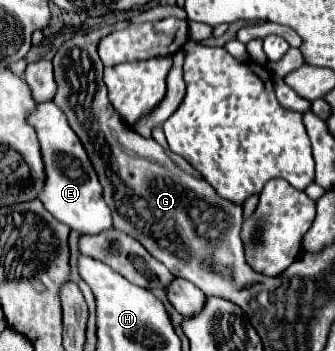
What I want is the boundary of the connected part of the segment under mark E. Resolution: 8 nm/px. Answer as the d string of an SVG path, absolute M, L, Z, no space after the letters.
M44 102L38 104L38 108L28 116L28 122L38 132L38 140L46 164L46 184L40 194L40 200L46 206L46 210L80 234L100 234L104 230L114 228L112 212L104 202L102 186L96 176L96 170L80 138L76 138L76 132L68 126L66 114L54 102Z

